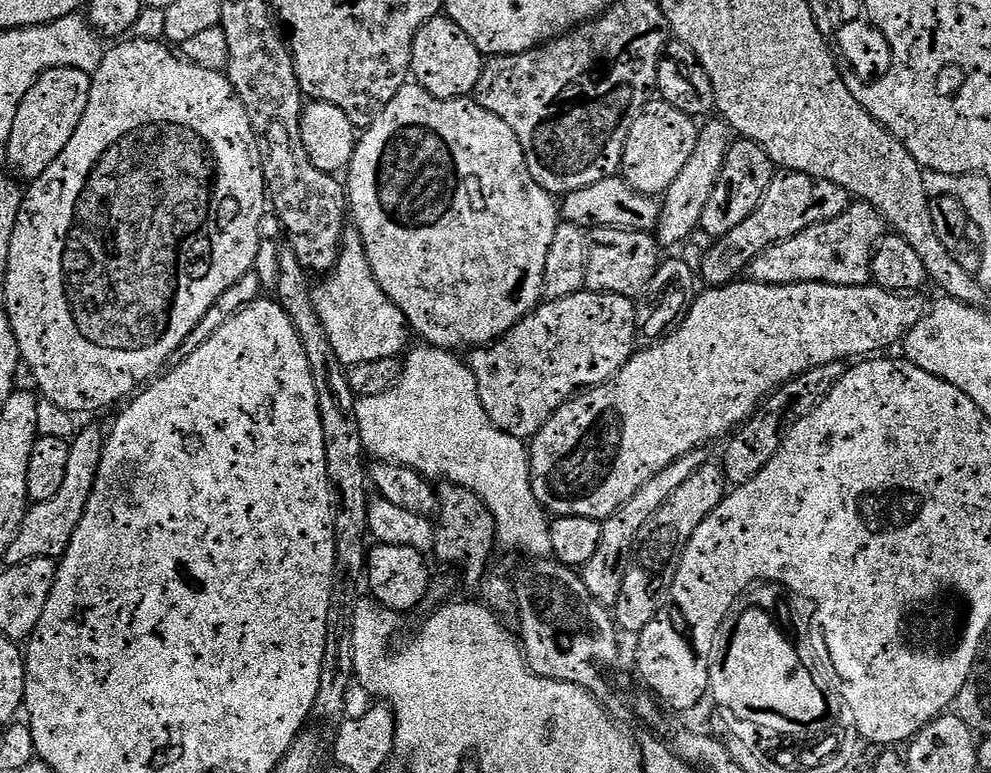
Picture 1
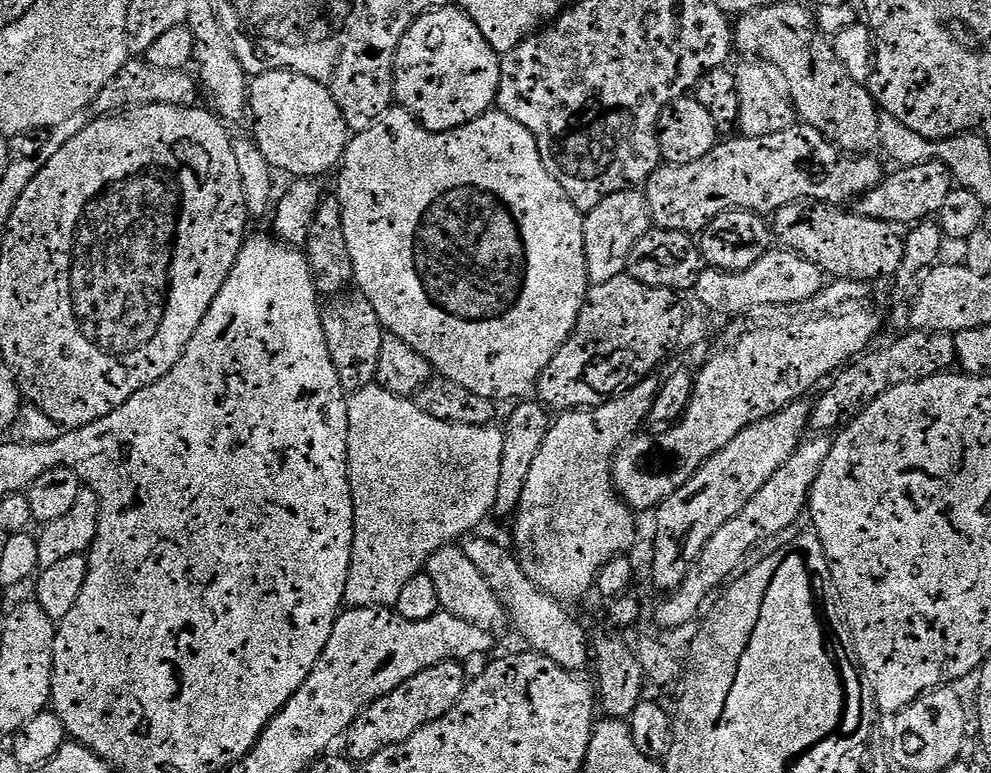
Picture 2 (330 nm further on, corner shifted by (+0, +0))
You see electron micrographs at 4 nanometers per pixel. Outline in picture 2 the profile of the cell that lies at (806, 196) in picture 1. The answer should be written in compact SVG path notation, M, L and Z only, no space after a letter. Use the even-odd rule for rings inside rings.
M931 160L909 168L900 166L889 171L880 185L865 192L855 201L855 211L862 216L869 216L893 226L911 226L939 217L942 201L954 187L952 172L942 162ZM896 171L896 172L892 172Z

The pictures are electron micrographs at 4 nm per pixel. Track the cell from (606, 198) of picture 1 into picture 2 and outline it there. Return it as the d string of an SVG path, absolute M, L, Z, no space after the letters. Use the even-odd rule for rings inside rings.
M797 122L794 126L790 126L790 130L778 130L778 134L766 134L762 138L754 138L753 136L737 135L736 140L728 140L732 138L721 139L714 146L714 150L710 150L710 154L706 154L706 158L698 158L698 162L690 162L689 164L664 164L656 169L656 173L652 175L647 184L643 185L642 191L645 200L648 202L648 212L652 215L652 223L656 228L665 228L666 230L678 230L679 232L687 232L689 234L699 234L704 231L706 226L710 226L710 222L714 222L714 218L718 218L718 214L739 210L742 212L755 212L757 214L774 214L782 206L790 206L799 200L822 200L829 204L837 206L843 205L844 200L849 202L855 201L857 198L869 192L872 188L878 187L880 181L886 175L886 168L883 168L872 154L857 154L847 152L836 147L829 142L821 132L814 130L814 126Z

